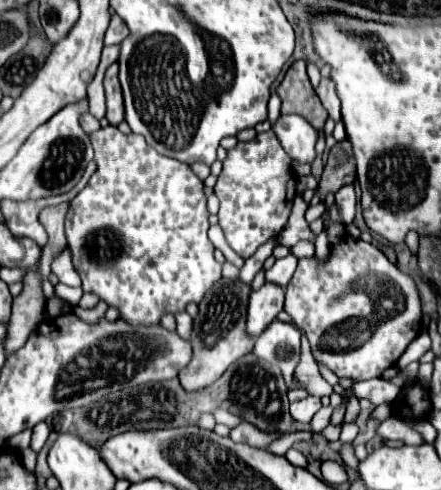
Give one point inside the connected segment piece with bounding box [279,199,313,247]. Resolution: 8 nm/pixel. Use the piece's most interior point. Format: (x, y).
(297, 228)

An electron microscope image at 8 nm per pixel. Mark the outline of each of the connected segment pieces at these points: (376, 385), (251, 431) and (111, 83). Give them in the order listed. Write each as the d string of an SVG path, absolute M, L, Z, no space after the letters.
M385 379L361 381L361 383L355 383L351 389L353 389L355 397L369 399L375 407L383 405L383 403L391 405L393 399L397 399L397 395L399 395L399 387L393 385L391 381L385 381Z
M239 423L237 427L231 429L229 437L235 441L235 443L247 443L251 447L267 447L273 439L277 439L279 435L277 433L263 433L259 431L257 427L253 427L251 423Z
M113 63L107 73L105 73L105 79L103 79L103 85L105 85L105 97L107 97L107 121L111 125L119 125L123 121L123 95L121 95L121 85L119 85L119 79L117 79L117 63Z

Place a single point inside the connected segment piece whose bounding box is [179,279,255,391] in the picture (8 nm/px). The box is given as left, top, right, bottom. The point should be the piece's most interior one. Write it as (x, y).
(219, 339)

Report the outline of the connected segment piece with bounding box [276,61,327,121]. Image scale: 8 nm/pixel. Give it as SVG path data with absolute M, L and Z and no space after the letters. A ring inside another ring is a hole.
M295 61L287 69L276 92L282 101L281 113L299 113L307 121L327 121L327 111L311 87L305 61Z

